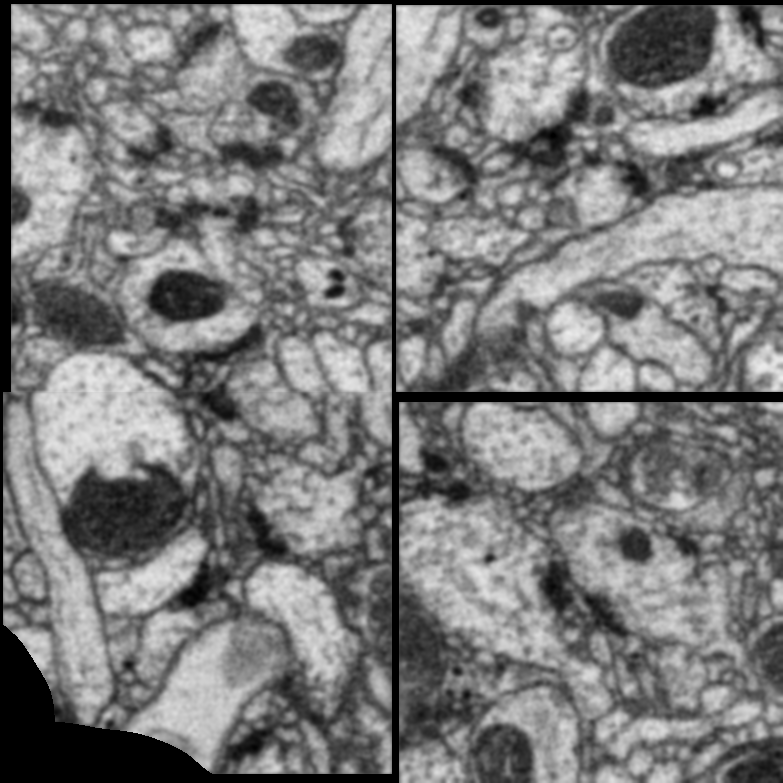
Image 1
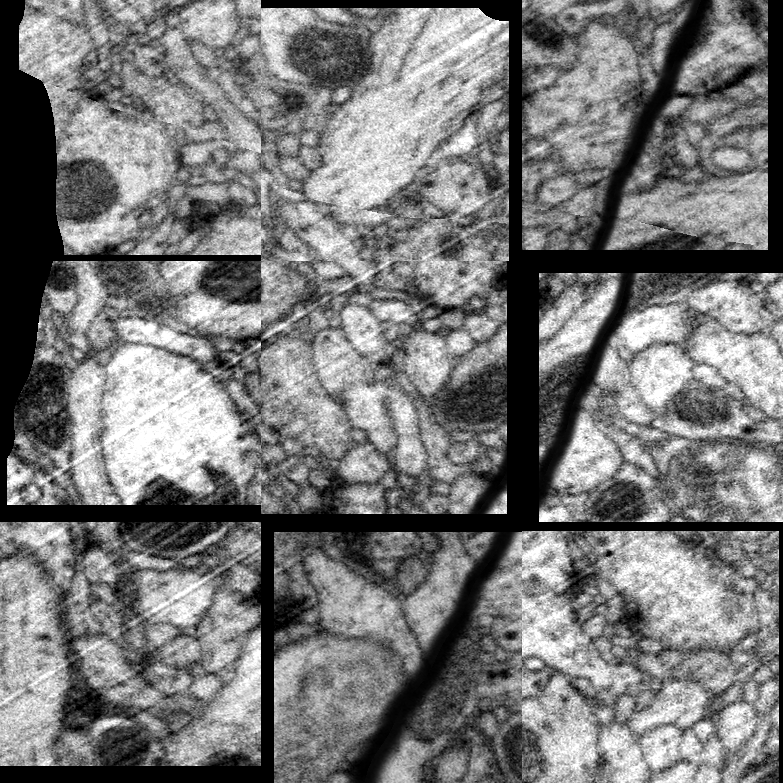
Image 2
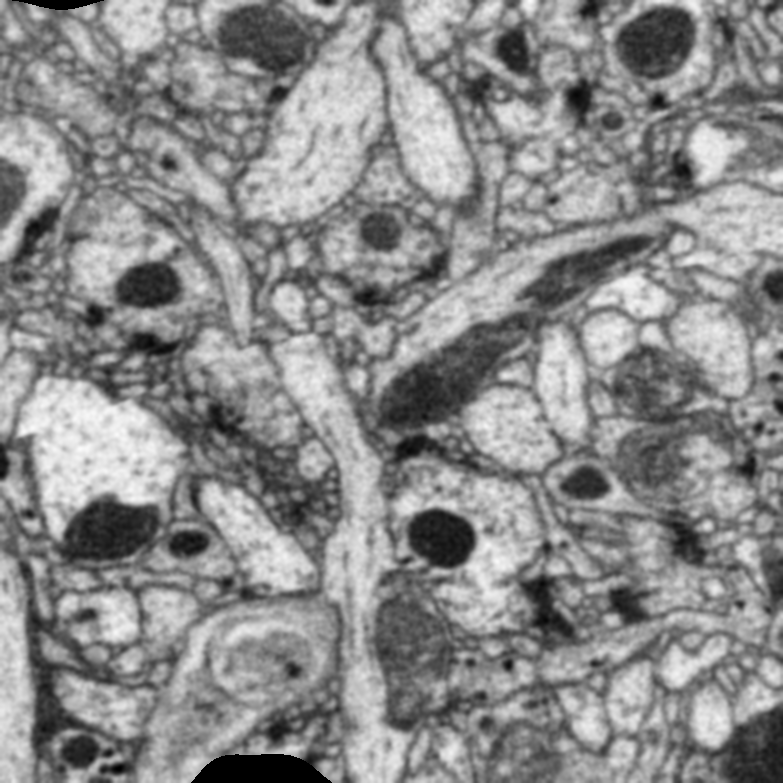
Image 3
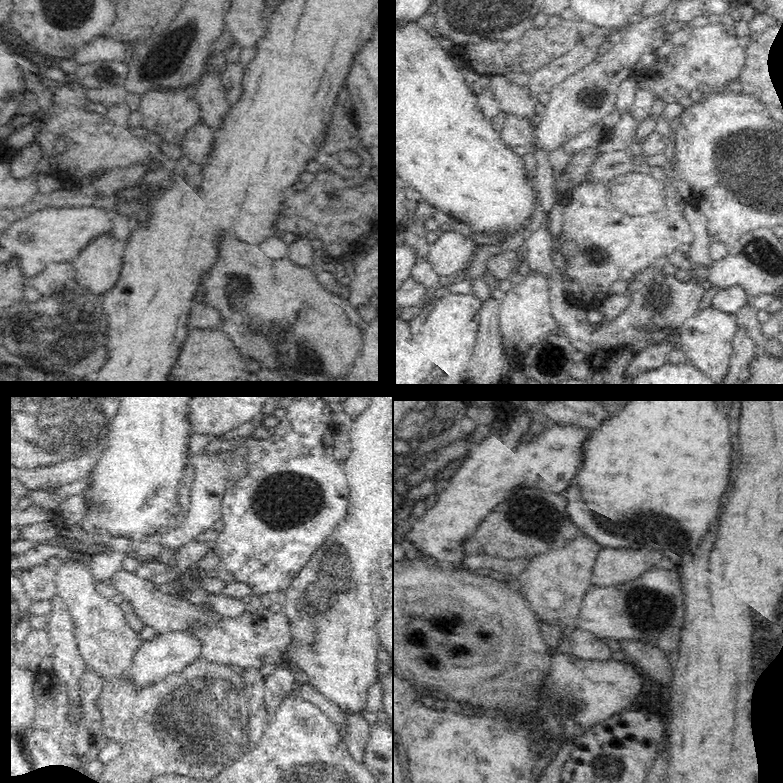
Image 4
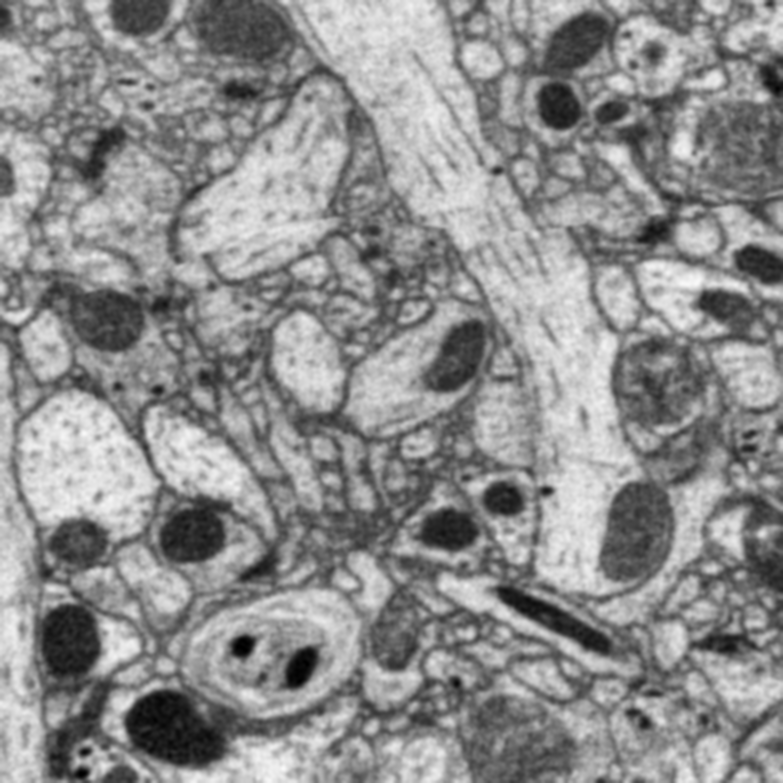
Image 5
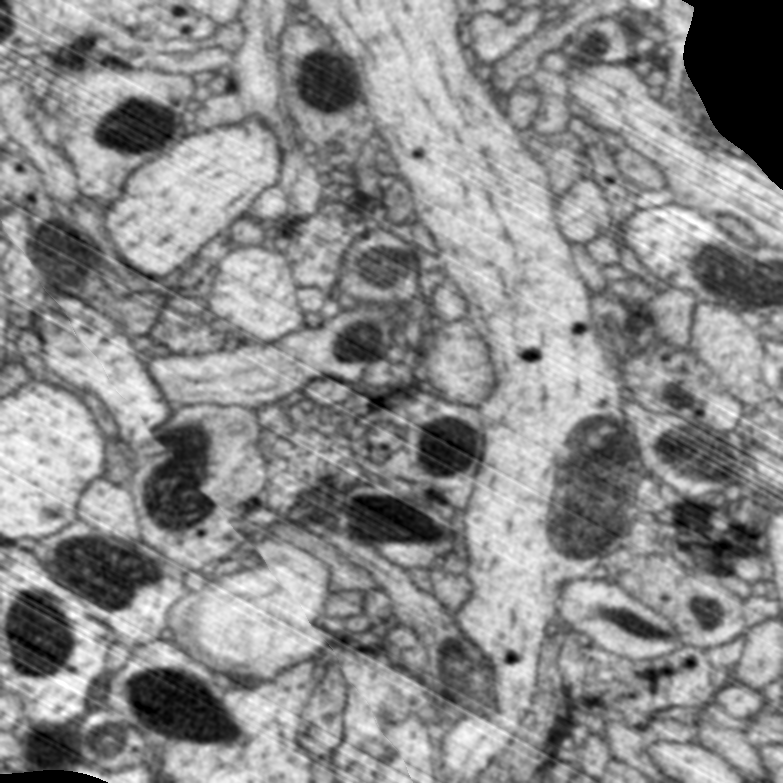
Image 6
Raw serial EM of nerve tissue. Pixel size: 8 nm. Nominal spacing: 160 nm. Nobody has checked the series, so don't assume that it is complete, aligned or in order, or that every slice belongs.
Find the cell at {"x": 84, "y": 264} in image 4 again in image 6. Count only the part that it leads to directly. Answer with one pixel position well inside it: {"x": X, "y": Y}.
{"x": 582, "y": 213}

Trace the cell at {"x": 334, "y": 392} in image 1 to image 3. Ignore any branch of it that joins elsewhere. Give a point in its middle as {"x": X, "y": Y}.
{"x": 312, "y": 460}

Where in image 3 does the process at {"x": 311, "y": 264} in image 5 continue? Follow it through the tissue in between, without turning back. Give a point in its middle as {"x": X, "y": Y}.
{"x": 289, "y": 299}

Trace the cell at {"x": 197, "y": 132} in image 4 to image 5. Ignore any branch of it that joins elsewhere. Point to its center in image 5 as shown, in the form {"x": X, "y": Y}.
{"x": 525, "y": 173}

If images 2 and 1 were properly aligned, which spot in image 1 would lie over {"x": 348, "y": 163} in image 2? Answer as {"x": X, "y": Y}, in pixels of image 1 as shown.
{"x": 321, "y": 154}

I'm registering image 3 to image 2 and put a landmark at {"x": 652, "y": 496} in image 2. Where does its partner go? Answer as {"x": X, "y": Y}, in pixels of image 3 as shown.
{"x": 609, "y": 476}

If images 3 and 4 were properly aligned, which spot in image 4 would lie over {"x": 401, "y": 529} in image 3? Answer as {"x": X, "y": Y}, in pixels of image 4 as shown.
{"x": 328, "y": 496}

